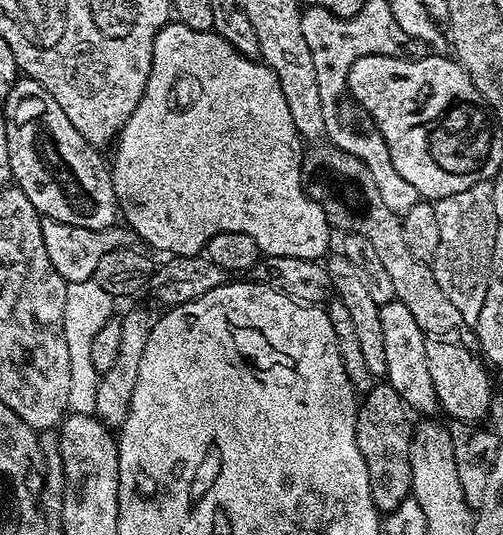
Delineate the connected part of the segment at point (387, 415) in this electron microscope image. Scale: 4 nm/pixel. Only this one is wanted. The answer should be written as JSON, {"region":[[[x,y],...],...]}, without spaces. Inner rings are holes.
{"region":[[[387,381],[377,382],[359,400],[356,408],[356,440],[358,449],[366,461],[370,477],[370,493],[377,511],[393,511],[412,494],[412,466],[410,445],[413,424],[408,424],[409,408],[401,392],[395,391]]]}

